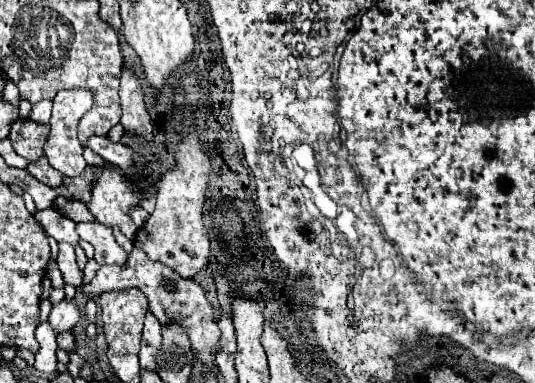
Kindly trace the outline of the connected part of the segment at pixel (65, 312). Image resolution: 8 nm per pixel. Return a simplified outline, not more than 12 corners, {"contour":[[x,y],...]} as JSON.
{"contour":[[66,300],[52,306],[50,328],[72,330],[80,318],[74,302]]}

